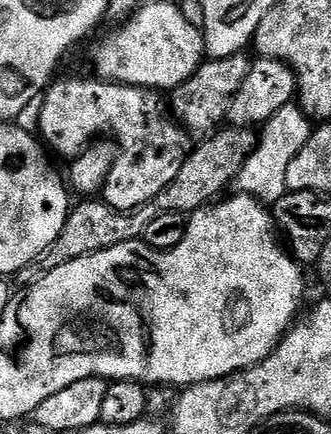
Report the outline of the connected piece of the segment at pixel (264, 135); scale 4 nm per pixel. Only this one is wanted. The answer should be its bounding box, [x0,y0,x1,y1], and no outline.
[233,102,311,205]

